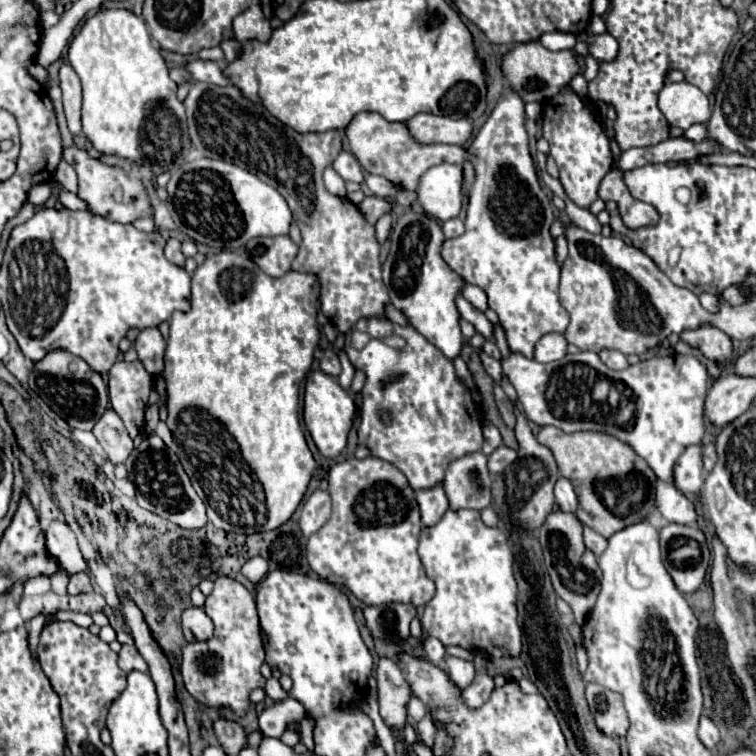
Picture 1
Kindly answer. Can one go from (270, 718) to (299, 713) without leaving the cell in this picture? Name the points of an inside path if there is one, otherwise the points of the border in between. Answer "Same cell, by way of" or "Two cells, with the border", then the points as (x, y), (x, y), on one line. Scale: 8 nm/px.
Same cell, by way of (284, 714)

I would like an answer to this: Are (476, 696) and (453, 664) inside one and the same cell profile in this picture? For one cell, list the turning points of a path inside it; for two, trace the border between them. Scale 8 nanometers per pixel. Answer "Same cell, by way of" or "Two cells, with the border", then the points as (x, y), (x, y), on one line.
Two cells, with the border (461, 691), (464, 691), (466, 688), (468, 688), (468, 686), (472, 684), (472, 682), (474, 681), (476, 675), (475, 665)

